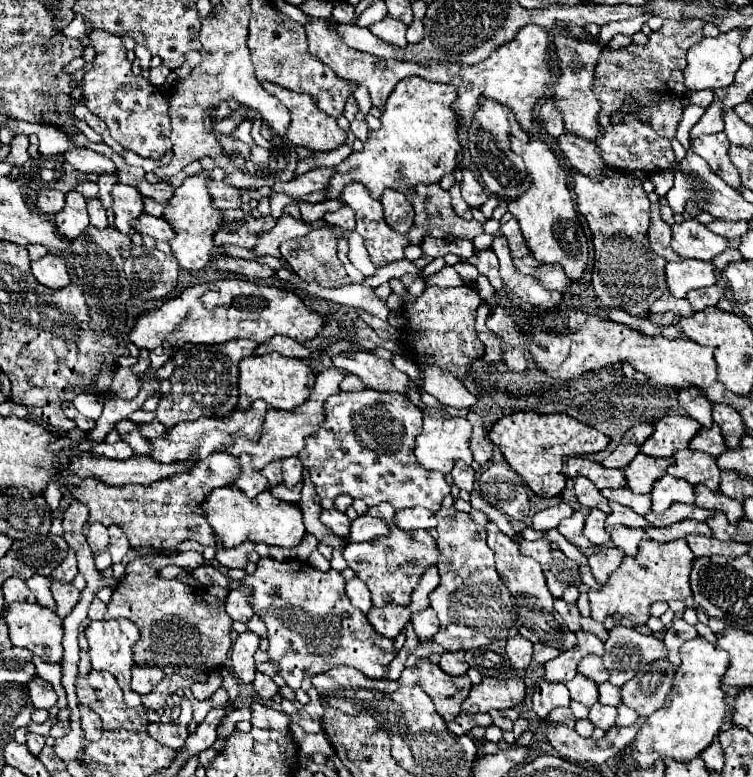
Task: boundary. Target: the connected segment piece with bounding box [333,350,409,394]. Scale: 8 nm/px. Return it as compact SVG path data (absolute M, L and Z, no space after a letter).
M351 352L333 356L333 366L357 374L367 388L373 388L377 392L393 392L393 394L407 394L409 390L409 376L401 370L397 370L391 362L377 358L373 352Z

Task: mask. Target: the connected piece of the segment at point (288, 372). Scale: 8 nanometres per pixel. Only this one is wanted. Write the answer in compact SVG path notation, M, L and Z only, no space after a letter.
M263 354L249 356L239 362L239 410L247 410L255 400L265 400L271 408L277 410L295 410L307 400L315 384L315 374L311 366L305 366L297 358L283 358L281 354Z

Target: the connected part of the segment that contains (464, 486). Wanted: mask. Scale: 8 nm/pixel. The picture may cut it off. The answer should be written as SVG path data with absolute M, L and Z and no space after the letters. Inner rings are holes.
M463 460L455 462L455 468L451 470L453 482L457 484L457 488L471 492L473 490L473 480L475 480L475 470L469 464L463 464Z

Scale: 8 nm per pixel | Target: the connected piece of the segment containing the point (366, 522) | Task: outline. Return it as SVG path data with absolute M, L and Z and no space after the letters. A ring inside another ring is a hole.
M369 514L353 520L351 524L351 532L349 536L345 536L345 542L365 542L365 540L373 540L377 536L385 536L389 534L387 524L381 518L373 518Z

